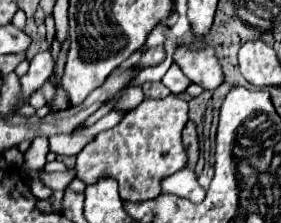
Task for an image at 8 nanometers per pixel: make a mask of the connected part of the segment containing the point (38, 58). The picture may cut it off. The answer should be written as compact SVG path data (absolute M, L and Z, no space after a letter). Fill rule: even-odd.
M48 50L36 54L32 60L30 60L28 72L20 78L23 93L21 93L20 98L18 98L18 108L23 105L26 98L43 86L53 73L54 65L52 54L50 54Z

